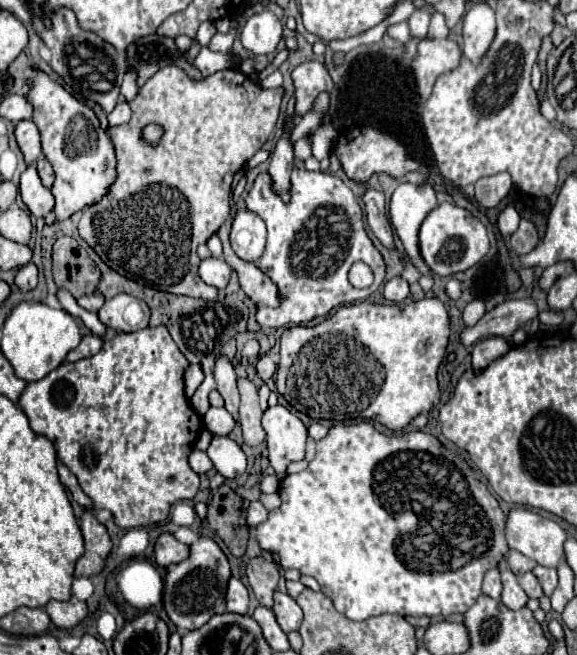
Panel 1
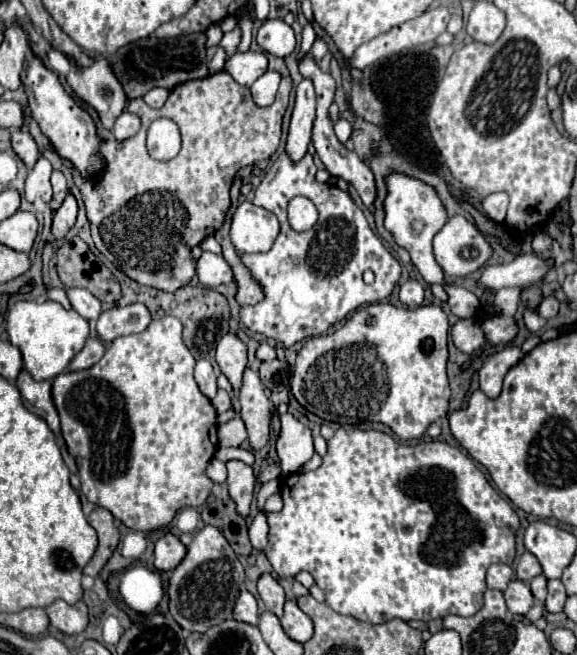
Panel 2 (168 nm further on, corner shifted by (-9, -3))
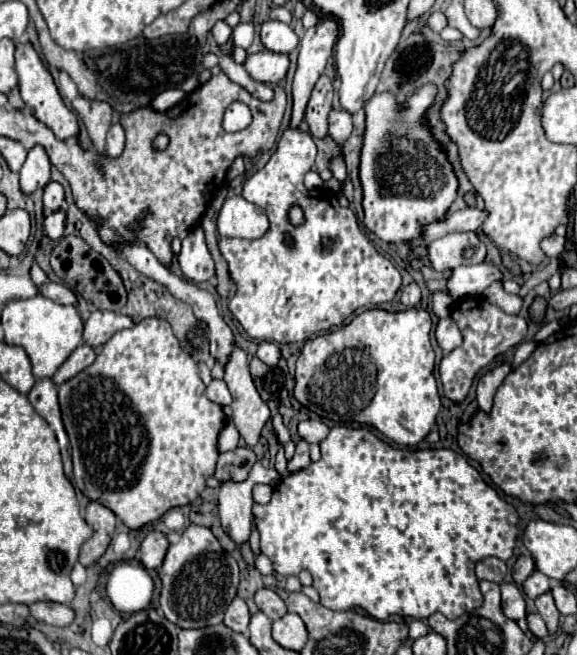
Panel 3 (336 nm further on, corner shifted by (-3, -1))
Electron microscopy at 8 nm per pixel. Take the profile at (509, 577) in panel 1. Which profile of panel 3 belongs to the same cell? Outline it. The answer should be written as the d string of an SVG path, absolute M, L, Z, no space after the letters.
M501 584L501 606L503 614L511 620L525 618L525 600L515 584Z

